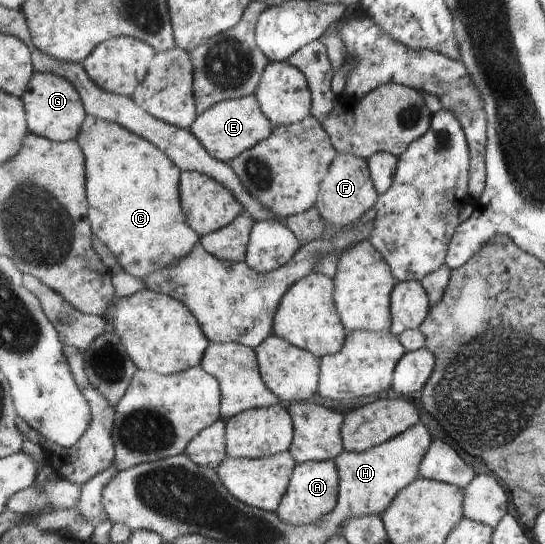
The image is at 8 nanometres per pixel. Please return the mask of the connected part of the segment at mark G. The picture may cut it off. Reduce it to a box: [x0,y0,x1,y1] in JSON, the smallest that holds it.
[21,72,88,142]

